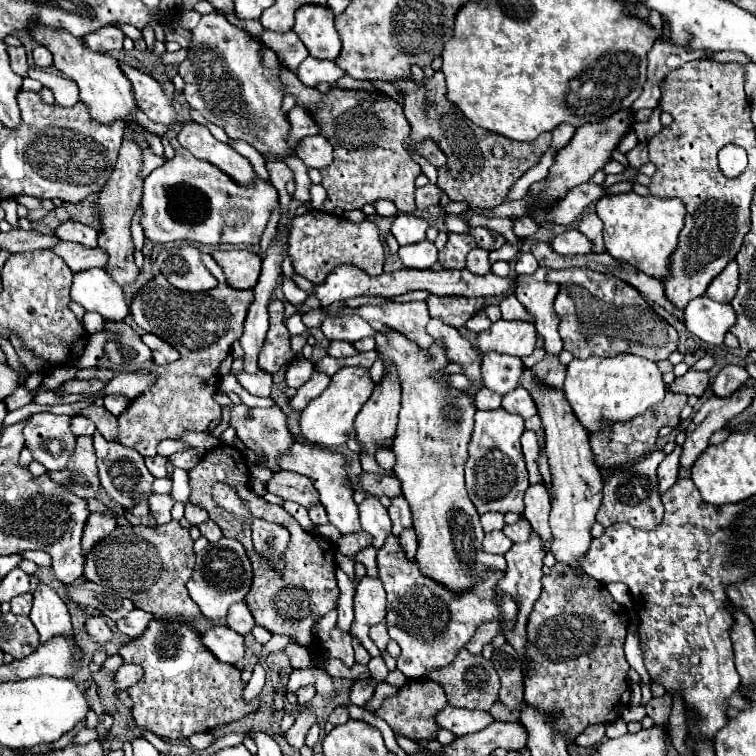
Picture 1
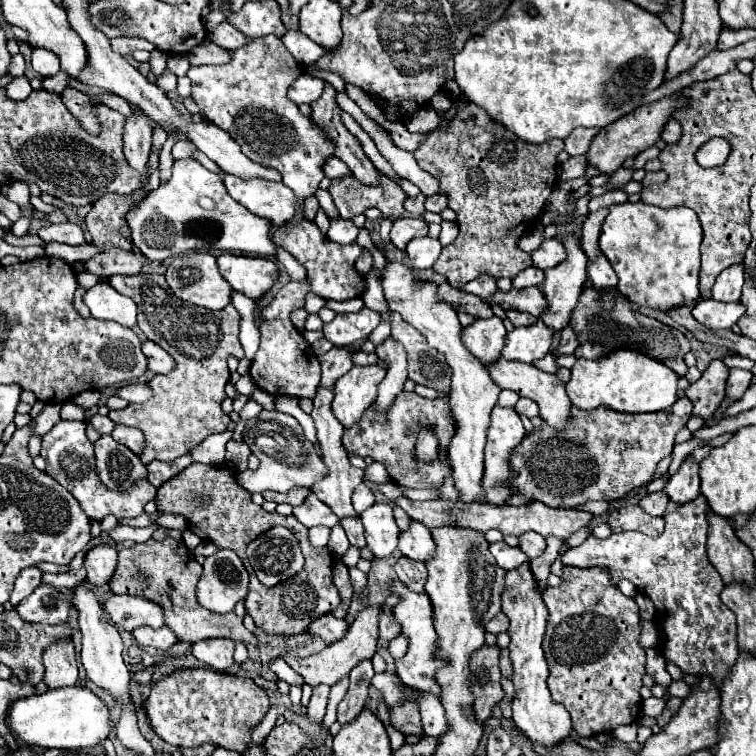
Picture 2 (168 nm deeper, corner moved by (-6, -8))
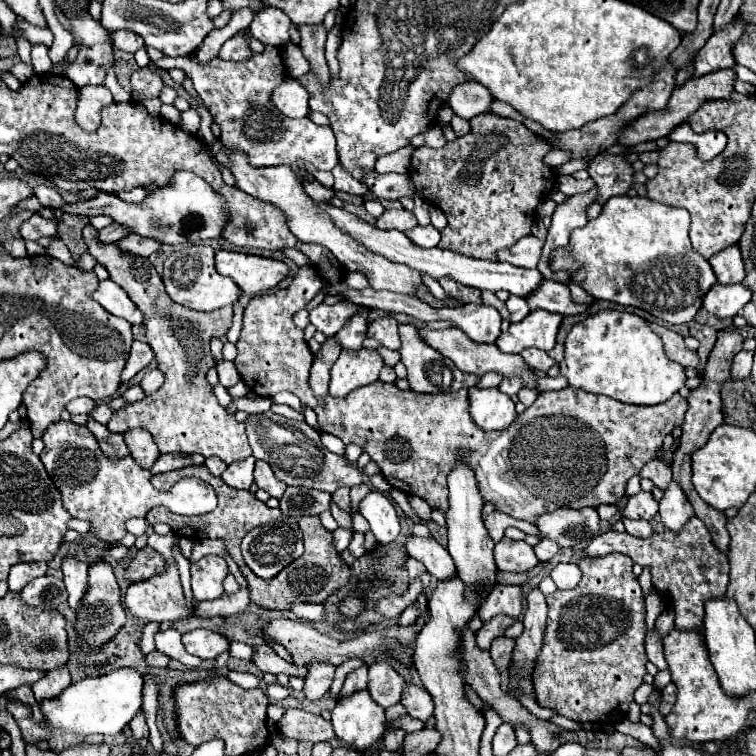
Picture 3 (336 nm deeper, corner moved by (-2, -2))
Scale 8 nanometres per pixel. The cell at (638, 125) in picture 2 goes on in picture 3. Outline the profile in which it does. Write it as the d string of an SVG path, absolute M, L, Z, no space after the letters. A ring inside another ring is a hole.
M730 68L730 70L718 70L718 72L712 72L712 74L700 76L700 78L686 80L680 88L674 88L674 92L670 96L670 102L666 104L664 110L660 110L660 112L648 112L646 116L640 116L632 124L628 124L622 130L620 144L624 144L624 146L636 146L640 142L658 140L662 136L668 136L676 126L680 126L682 122L686 122L688 116L694 114L704 102L708 102L708 100L728 100L732 96L732 92L734 92L734 82L736 82L736 70L734 68Z

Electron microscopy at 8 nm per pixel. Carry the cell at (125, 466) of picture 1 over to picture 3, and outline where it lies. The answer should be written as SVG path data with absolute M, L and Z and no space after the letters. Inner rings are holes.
M88 416L88 430L96 436L96 440L100 442L100 448L106 456L128 456L128 446L124 442L124 436L122 434L114 434L110 432L104 424L98 424L92 416Z

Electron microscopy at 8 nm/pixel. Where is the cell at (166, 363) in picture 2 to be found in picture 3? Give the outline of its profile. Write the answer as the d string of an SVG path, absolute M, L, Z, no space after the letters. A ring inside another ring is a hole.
M134 340L128 362L126 362L126 368L122 370L122 382L128 382L132 376L136 376L142 368L146 368L150 364L152 358L154 358L152 348L148 344L144 344L144 342Z

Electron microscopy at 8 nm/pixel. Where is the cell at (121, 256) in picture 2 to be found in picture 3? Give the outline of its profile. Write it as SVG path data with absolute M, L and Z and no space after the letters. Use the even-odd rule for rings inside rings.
M130 234L126 238L122 238L120 242L116 242L124 252L136 254L136 256L150 256L154 252L160 250L160 242L152 240L152 238L144 238L138 234Z

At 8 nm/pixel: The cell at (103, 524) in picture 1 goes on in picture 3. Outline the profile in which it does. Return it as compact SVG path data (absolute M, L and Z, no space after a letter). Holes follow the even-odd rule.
M98 562L94 566L90 566L88 570L88 590L78 606L78 614L76 614L76 622L74 622L74 630L76 630L76 642L78 642L78 652L80 650L100 650L106 642L114 640L114 636L120 632L120 628L126 622L126 610L122 604L122 594L120 594L120 586L116 582L116 576L112 572L112 568L104 562Z

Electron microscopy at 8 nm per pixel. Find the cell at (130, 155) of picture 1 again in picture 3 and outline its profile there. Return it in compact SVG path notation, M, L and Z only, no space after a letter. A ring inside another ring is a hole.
M138 68L132 74L132 92L146 94L146 96L158 96L164 82L156 70L150 68Z

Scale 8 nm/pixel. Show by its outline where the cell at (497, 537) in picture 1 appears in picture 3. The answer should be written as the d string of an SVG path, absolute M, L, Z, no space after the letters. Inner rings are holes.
M502 538L494 546L494 558L496 558L498 570L504 570L504 572L528 572L536 564L540 564L530 544L514 542L508 538Z

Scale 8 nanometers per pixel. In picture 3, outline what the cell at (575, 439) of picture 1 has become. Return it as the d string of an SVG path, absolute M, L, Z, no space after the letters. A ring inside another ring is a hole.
M416 326L420 338L432 346L434 350L438 350L444 358L450 358L462 372L470 372L470 374L486 374L486 372L500 372L504 374L506 378L510 376L520 376L524 380L524 386L530 386L534 388L534 382L536 382L536 374L532 374L526 366L526 362L518 356L518 354L504 354L496 348L496 344L480 344L480 342L474 342L470 340L462 330L458 328L448 328L448 330L434 330L434 328L428 328L428 326Z

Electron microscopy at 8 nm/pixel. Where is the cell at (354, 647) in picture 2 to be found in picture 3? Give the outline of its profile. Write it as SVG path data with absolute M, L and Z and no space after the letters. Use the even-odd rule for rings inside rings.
M260 644L254 648L254 656L252 656L252 662L258 666L258 670L262 672L270 672L270 674L288 674L288 676L300 676L304 678L306 676L306 668L304 666L294 666L294 664L288 664L286 660L282 660L268 644Z

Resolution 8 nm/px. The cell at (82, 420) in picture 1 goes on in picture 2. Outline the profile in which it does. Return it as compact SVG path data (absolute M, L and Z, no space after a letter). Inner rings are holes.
M94 414L94 416L92 416L88 422L94 426L94 430L96 430L98 434L110 434L110 432L114 430L114 422L112 422L108 416Z

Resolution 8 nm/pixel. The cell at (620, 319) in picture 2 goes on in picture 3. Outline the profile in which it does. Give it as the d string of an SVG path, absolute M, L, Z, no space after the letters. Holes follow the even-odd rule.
M652 322L650 326L652 326L654 332L658 332L658 336L662 338L664 348L666 348L666 354L670 356L670 360L674 360L674 362L678 362L678 364L682 364L682 366L692 366L692 368L698 366L698 356L696 356L696 352L690 350L690 348L686 348L684 338L682 338L680 334L676 334L676 332L672 332L672 330L664 328L664 326L658 326L658 324L654 324L654 322Z

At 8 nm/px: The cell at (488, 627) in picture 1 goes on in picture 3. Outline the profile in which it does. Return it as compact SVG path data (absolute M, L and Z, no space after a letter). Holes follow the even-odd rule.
M496 584L494 590L490 592L488 600L482 604L478 616L482 618L482 622L498 616L498 614L508 614L518 618L522 614L522 604L524 596L522 596L522 588L520 586L504 586L504 584Z

